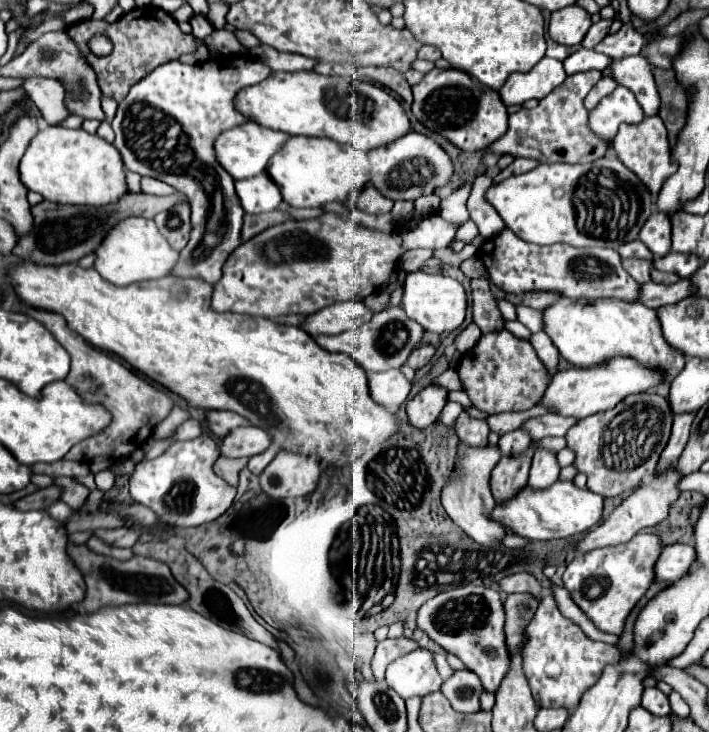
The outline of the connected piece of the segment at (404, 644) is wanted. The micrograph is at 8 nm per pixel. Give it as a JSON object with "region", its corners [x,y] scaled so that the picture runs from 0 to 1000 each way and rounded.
{"region":[[[566,869],[566,872],[557,872],[557,874],[540,874],[532,880],[532,888],[529,888],[529,896],[523,902],[523,915],[526,915],[526,923],[529,929],[540,929],[543,923],[543,913],[549,910],[549,904],[554,904],[557,899],[585,888],[591,880],[574,869]]]}

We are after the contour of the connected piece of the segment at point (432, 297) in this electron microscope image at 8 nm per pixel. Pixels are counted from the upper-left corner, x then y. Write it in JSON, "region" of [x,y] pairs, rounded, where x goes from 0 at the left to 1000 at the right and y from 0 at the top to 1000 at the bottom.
{"region":[[[588,369],[588,372],[574,372],[574,380],[568,388],[566,421],[571,423],[571,429],[580,437],[591,440],[599,451],[628,456],[628,454],[636,454],[653,443],[659,404],[656,404],[653,391],[645,383],[625,377],[625,374],[602,374],[597,369]]]}

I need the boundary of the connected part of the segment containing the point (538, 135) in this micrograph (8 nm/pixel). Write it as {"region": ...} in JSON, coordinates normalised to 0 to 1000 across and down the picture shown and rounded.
{"region":[[[845,96],[814,98],[800,104],[800,109],[772,128],[757,148],[743,150],[735,148],[732,153],[718,158],[718,178],[701,194],[695,194],[687,208],[693,210],[718,210],[724,216],[746,216],[760,224],[780,224],[780,221],[839,221],[859,210],[862,199],[856,191],[845,191],[831,175],[831,150],[825,148],[822,137],[831,123],[845,112],[850,101]]]}

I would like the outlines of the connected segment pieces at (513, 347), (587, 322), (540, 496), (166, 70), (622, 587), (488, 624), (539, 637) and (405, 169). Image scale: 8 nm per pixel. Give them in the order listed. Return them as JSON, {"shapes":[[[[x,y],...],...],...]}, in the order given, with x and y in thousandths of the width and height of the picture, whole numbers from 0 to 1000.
{"shapes":[[[[718,451],[678,456],[676,467],[647,492],[645,508],[664,552],[687,566],[752,557],[774,525],[774,505],[760,492],[749,467],[724,459]]],[[[788,407],[766,426],[766,437],[769,454],[774,456],[791,486],[814,503],[853,497],[856,492],[862,492],[862,486],[890,486],[910,503],[932,505],[935,522],[949,522],[949,516],[966,500],[966,484],[941,470],[941,464],[935,462],[927,426],[907,415],[879,410],[805,413],[803,407]]],[[[783,658],[772,669],[740,667],[726,678],[726,683],[701,689],[695,702],[701,713],[726,724],[726,730],[749,735],[749,738],[780,738],[780,735],[803,735],[808,730],[819,730],[836,719],[842,719],[850,708],[850,678],[828,669],[811,667],[808,658]]],[[[312,77],[298,79],[286,87],[258,87],[252,82],[230,87],[207,101],[199,112],[193,112],[182,128],[168,139],[165,156],[157,167],[162,178],[159,199],[171,208],[176,230],[199,238],[230,246],[241,251],[247,260],[264,268],[269,281],[269,328],[255,342],[255,352],[244,366],[247,377],[264,380],[283,380],[295,388],[303,388],[315,374],[315,361],[323,347],[343,333],[340,328],[340,309],[343,309],[343,284],[331,265],[329,240],[303,219],[303,186],[309,180],[326,178],[337,169],[351,167],[340,153],[331,148],[331,131],[337,123],[365,115],[382,104],[382,93],[377,87],[348,79],[348,77]]],[[[901,727],[884,743],[842,749],[825,760],[814,760],[794,784],[794,798],[805,809],[811,825],[836,847],[836,852],[862,866],[876,866],[884,842],[924,795],[924,765],[935,751],[929,730]]],[[[656,798],[622,809],[602,825],[597,825],[588,842],[588,855],[633,893],[642,893],[661,915],[667,915],[681,929],[684,943],[698,948],[704,943],[704,932],[709,932],[709,923],[715,923],[721,902],[721,891],[715,891],[715,877],[709,869],[709,847],[712,836],[701,806]]],[[[772,811],[743,852],[738,880],[732,883],[732,893],[738,896],[738,918],[743,932],[752,934],[752,951],[760,967],[800,967],[811,970],[822,945],[828,945],[836,934],[842,934],[850,913],[856,907],[870,907],[876,891],[853,877],[839,877],[822,866],[822,861],[800,847],[777,811]]],[[[577,180],[568,189],[520,208],[523,249],[526,254],[551,273],[588,273],[591,268],[611,265],[636,249],[642,227],[636,213],[605,186]]]]}

